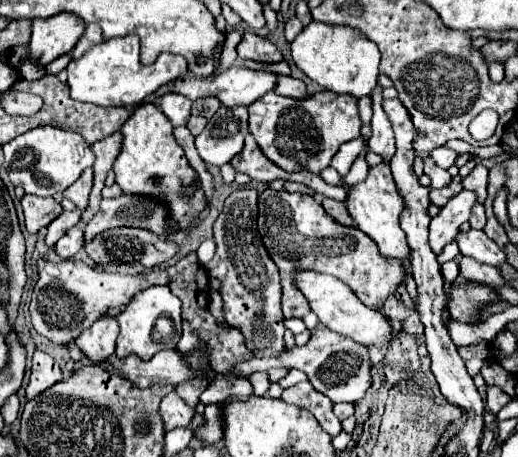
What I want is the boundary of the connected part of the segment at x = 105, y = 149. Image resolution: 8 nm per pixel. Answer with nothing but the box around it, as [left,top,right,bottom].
[80,133,122,227]

